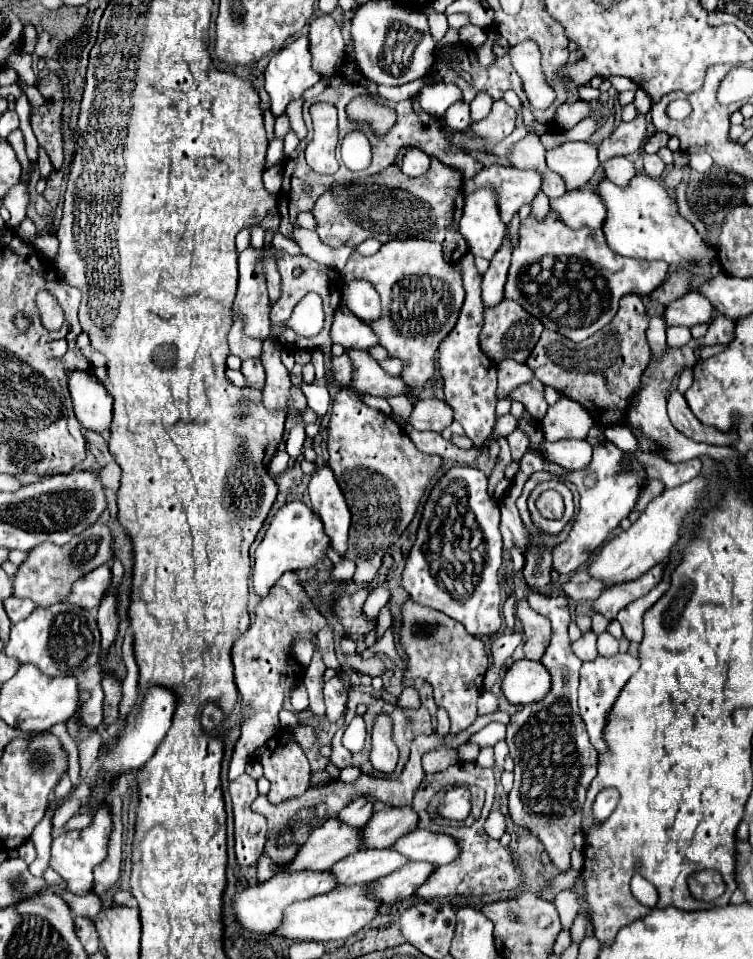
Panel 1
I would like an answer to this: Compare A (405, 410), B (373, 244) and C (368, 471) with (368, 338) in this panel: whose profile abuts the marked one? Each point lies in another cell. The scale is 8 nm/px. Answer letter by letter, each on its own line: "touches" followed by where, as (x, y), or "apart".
A: apart
B: apart
C: touches (356, 348)

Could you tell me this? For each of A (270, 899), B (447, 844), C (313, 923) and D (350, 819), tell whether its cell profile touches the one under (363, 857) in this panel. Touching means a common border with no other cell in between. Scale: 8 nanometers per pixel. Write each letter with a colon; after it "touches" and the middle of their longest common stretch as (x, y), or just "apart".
A: touches (331, 877)
B: touches (399, 854)
C: touches (350, 886)
D: apart

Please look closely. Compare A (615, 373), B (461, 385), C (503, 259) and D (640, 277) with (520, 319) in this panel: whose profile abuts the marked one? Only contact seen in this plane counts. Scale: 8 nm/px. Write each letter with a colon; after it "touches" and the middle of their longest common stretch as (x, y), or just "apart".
A: touches (534, 346)
B: touches (479, 340)
C: touches (494, 304)
D: touches (526, 311)

